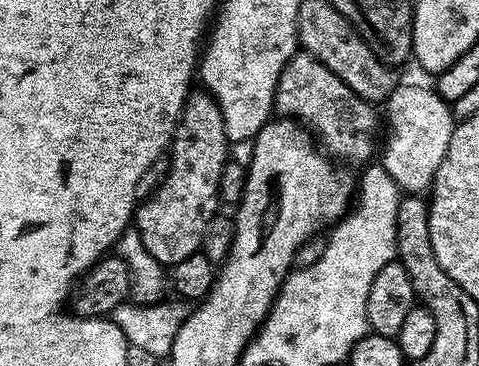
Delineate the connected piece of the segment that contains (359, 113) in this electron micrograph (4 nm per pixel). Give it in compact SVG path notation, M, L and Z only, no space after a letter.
M302 51L296 52L281 71L275 92L274 112L279 117L306 123L318 144L336 162L346 163L348 166L366 166L374 158L371 157L374 153L376 156L375 136L378 133L380 136L381 133L381 117L380 114L379 117L375 114L375 109L372 102L361 99L361 95L345 87L345 83L341 83L341 79L337 79L337 75L333 75L333 71L325 67L325 63Z

